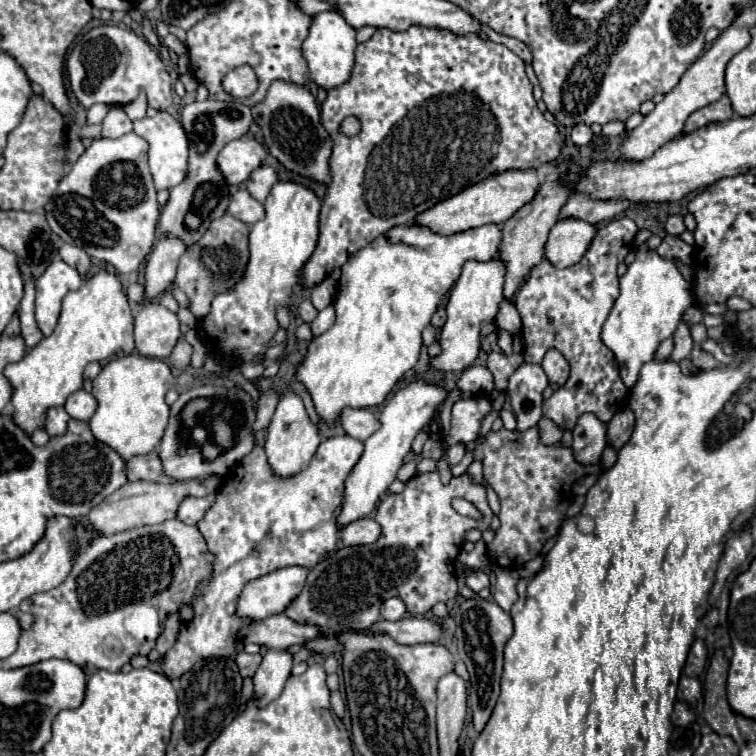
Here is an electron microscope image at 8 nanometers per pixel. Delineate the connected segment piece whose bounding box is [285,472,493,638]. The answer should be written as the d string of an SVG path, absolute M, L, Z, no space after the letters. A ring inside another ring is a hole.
M425 472L417 474L411 480L405 482L405 490L399 494L387 494L387 498L377 506L375 520L381 524L383 534L377 542L373 542L367 548L341 548L335 554L327 556L323 562L315 566L315 570L309 572L307 582L301 590L301 594L285 608L285 616L299 624L313 624L319 626L329 638L337 636L337 632L351 630L351 628L369 628L379 620L379 604L387 598L397 596L407 604L409 614L419 616L429 612L437 602L447 602L457 596L457 578L455 578L455 560L461 552L465 534L471 528L487 530L491 526L493 510L489 508L485 488L471 480L471 476L465 472L461 476L453 476L449 484L443 484L439 480L437 472ZM453 498L465 498L473 502L481 512L483 520L473 520L469 516L459 516L451 508Z

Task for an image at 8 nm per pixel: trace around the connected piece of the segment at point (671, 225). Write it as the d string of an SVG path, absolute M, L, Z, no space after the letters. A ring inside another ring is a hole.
M671 216L667 222L665 222L665 230L669 236L681 236L685 232L685 226L683 226L683 216Z

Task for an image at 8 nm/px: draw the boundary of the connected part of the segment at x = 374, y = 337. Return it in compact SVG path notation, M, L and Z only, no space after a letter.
M417 224L397 226L375 238L369 246L349 258L347 264L343 264L339 294L333 304L337 322L333 324L333 328L329 328L329 332L313 338L307 344L307 356L301 360L295 372L295 380L307 388L319 418L327 426L331 426L345 408L373 408L385 402L393 386L417 364L421 350L421 332L429 324L443 296L461 276L463 264L467 260L493 260L499 252L501 240L503 232L497 224L485 224L453 236L433 234L429 228Z

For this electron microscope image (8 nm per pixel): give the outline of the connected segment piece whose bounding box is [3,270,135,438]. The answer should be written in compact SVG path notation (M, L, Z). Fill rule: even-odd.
M101 270L99 274L87 278L79 290L65 296L53 334L29 350L23 360L5 368L3 374L13 388L13 424L17 424L31 438L35 430L45 428L49 408L63 406L67 396L83 386L83 370L89 362L105 362L111 356L131 352L135 352L133 316L121 288L121 280Z

